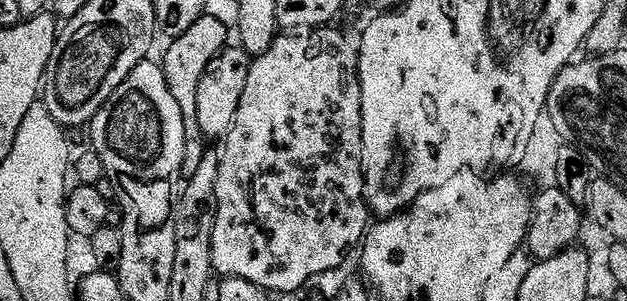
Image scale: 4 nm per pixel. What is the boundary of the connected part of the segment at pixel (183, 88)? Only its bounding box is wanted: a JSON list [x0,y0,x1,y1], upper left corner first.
[163,16,230,177]

